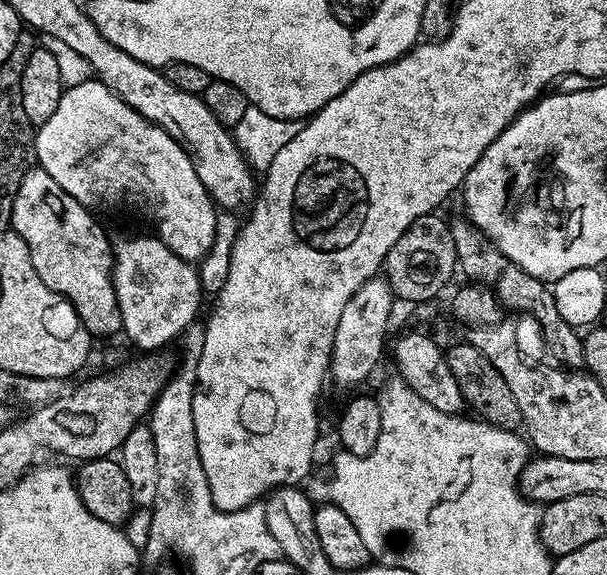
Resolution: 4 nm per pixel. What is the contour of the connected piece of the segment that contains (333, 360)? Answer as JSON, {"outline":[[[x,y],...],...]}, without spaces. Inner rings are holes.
{"outline":[[[384,277],[368,280],[344,305],[344,314],[340,316],[340,325],[336,325],[336,341],[330,358],[329,378],[338,387],[358,387],[378,367],[382,359],[382,350],[387,350],[386,330],[390,327],[390,314],[394,311],[396,296],[390,282]]]}

